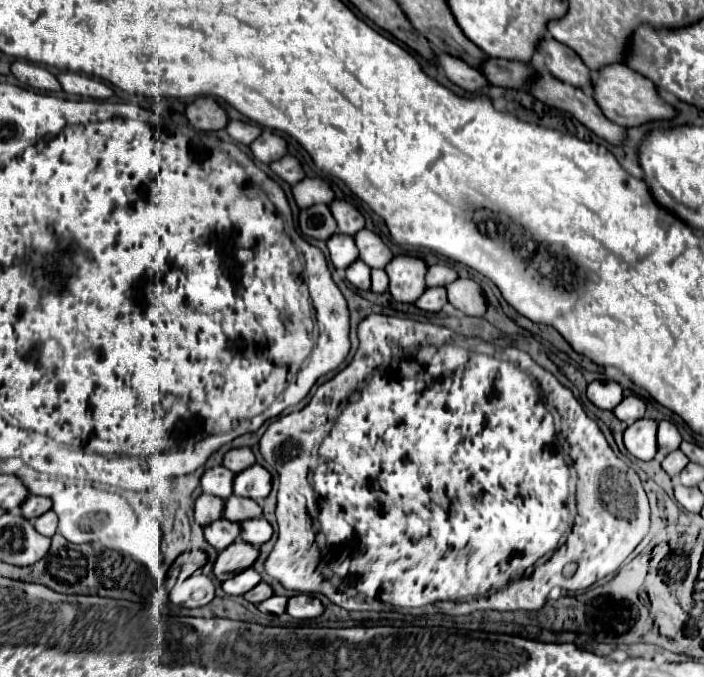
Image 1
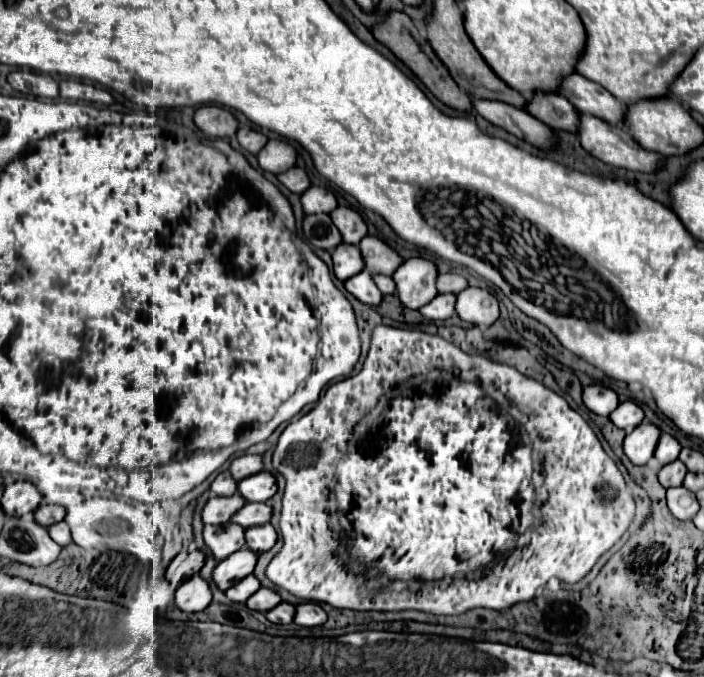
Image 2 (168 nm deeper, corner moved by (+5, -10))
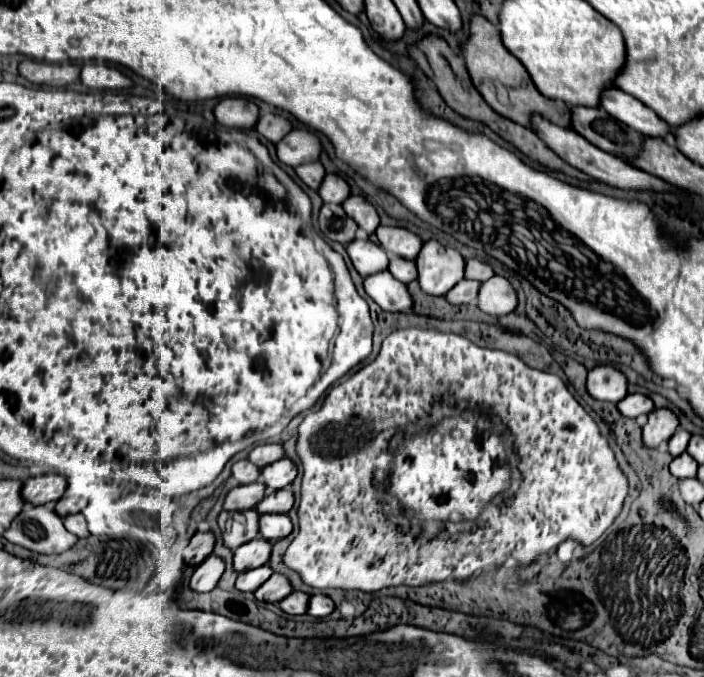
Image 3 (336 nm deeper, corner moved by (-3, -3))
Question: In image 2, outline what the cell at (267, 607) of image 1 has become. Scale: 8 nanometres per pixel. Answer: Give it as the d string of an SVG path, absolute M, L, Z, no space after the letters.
M280 602L276 608L266 612L266 618L274 624L290 624L294 620L294 614L296 614L296 608L292 604Z

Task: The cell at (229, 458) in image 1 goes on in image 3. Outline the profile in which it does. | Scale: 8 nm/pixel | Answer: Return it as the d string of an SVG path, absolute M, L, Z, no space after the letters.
M258 445L250 451L248 455L248 461L252 461L258 469L278 461L284 457L284 451L282 451L282 445Z

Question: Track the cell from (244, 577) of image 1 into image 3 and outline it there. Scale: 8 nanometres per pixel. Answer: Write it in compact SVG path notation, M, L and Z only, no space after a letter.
M262 565L258 569L250 569L238 575L236 579L236 589L238 591L256 591L262 583L266 583L270 579L274 571L270 569L270 565Z

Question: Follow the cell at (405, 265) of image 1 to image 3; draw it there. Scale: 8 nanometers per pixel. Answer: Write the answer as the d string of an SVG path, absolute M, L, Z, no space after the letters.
M436 239L424 243L416 257L418 283L426 295L442 297L450 291L464 275L464 259L456 249L442 247Z

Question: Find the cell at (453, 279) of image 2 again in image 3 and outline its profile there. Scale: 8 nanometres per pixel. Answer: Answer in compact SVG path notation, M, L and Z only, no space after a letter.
M470 259L466 261L466 269L464 269L464 279L476 279L476 281L486 281L490 279L494 273L492 273L492 267L488 263L482 263L478 259Z

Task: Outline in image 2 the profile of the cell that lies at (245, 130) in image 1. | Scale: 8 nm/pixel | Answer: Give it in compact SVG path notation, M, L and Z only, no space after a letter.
M248 126L240 128L236 138L238 138L240 146L246 148L248 152L252 152L252 154L258 154L258 150L262 150L262 146L266 146L266 142L268 142L268 136L264 136L262 132L256 132L256 130L248 128Z

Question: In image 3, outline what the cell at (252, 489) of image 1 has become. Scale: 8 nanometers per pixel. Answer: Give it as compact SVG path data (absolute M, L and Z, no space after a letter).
M280 459L272 465L268 465L266 469L262 469L262 479L266 483L266 487L270 487L272 491L284 489L286 485L290 485L296 477L296 467L290 459Z

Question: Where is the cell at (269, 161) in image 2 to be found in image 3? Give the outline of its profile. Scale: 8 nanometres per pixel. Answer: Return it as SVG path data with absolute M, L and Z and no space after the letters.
M292 129L276 145L276 155L284 165L298 167L302 163L310 163L310 161L316 161L320 157L320 143L310 131Z

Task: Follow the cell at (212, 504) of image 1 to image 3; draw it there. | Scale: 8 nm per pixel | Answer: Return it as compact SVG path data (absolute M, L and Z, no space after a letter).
M254 481L250 485L240 485L228 491L224 499L224 509L226 511L242 511L242 509L252 509L262 497L264 497L266 485L262 481Z

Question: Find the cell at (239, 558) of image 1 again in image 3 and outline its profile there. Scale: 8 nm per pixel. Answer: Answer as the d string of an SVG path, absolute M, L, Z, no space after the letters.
M256 537L234 551L234 569L238 573L244 573L266 565L270 559L270 551L272 551L272 543L262 537Z

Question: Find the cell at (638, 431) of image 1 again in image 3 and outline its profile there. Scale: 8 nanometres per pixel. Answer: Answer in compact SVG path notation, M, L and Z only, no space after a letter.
M654 409L648 415L648 423L642 427L642 441L646 447L656 449L662 441L668 441L678 429L678 417L670 409Z

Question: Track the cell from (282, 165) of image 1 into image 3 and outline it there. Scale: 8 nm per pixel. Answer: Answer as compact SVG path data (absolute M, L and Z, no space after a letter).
M316 161L316 163L304 163L296 167L296 175L310 187L310 189L318 189L322 179L324 179L324 167Z

